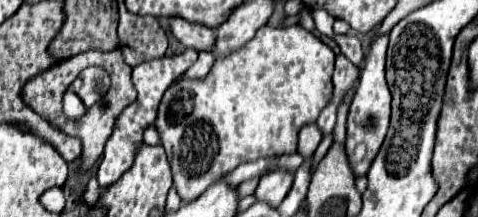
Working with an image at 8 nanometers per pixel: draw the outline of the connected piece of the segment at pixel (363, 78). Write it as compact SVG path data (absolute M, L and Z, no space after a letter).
M380 36L376 42L372 42L366 58L364 58L364 66L360 72L360 84L358 90L354 94L354 100L350 104L350 114L348 114L348 138L346 138L346 152L348 156L352 156L354 148L358 144L366 146L366 156L364 160L350 160L350 166L354 170L356 176L366 176L374 156L378 154L386 130L388 130L388 122L390 122L390 90L386 86L386 78L384 78L384 58L386 58L386 46L388 46L388 36Z

